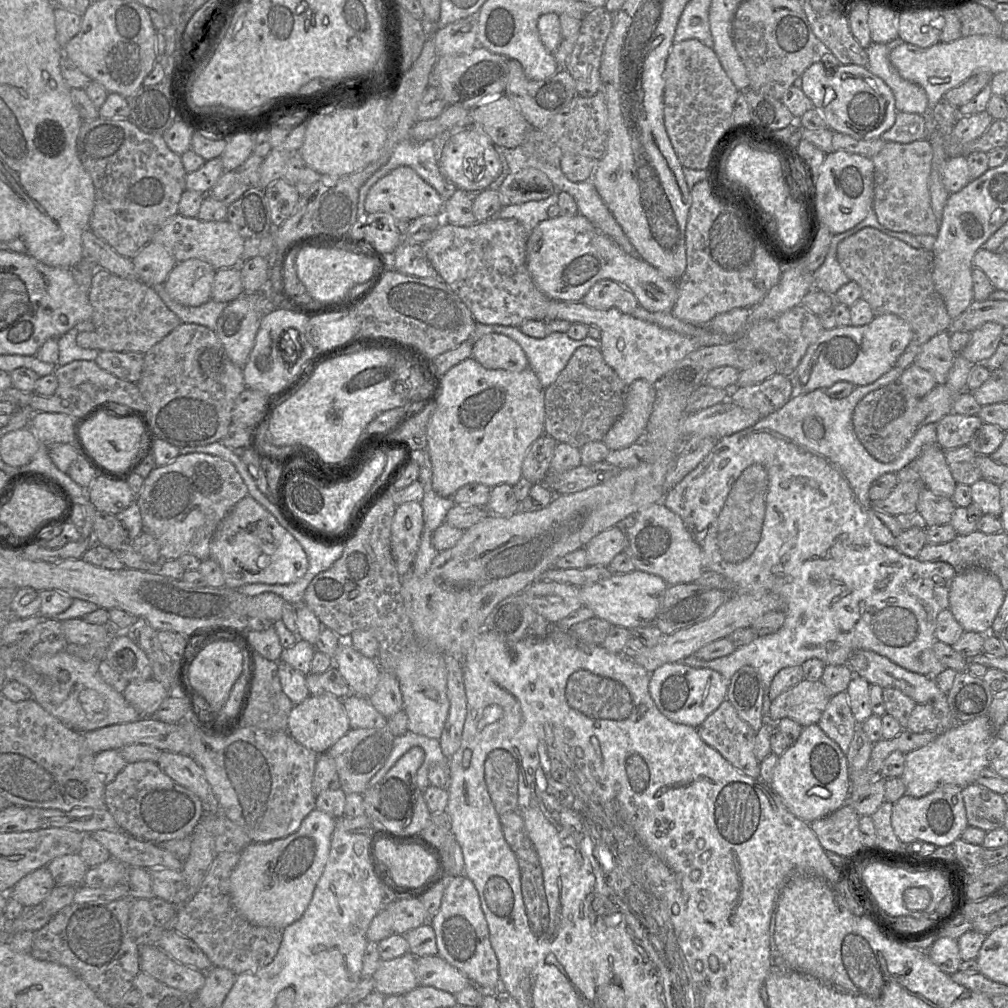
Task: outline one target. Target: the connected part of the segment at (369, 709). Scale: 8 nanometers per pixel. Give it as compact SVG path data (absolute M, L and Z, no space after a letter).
M351 693L342 701L351 729L387 727L387 718L371 705L368 698Z

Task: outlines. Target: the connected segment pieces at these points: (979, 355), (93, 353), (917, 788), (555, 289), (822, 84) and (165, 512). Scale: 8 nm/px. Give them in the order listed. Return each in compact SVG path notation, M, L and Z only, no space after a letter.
M996 322L984 323L971 332L968 343L959 354L973 364L984 363L1000 344L1003 328Z
M91 320L79 322L64 335L58 338L59 356L57 366L63 366L76 360L92 360L95 361L99 350L85 349L76 343L76 337L79 332L92 331L93 324Z
M988 715L942 729L925 746L904 753L905 763L900 778L905 785L905 794L919 798L943 785L964 787L974 783L980 771L988 767L987 750L994 738L995 730Z
M580 213L573 216L559 215L541 221L529 233L526 244L526 266L536 287L552 300L580 302L589 289L602 279L613 280L629 289L639 305L650 312L671 312L678 297L677 281L664 277L637 254L625 252L613 239L602 233Z
M822 62L813 63L802 74L803 93L824 117L827 128L855 139L876 139L889 130L896 118L895 99L890 87L867 67L840 64L828 69Z
M192 453L179 455L173 462L153 469L144 479L136 502L141 512L143 532L156 538L162 560L177 560L187 553L204 561L210 558L210 543L218 525L233 506L247 495L247 486L231 462L207 453Z

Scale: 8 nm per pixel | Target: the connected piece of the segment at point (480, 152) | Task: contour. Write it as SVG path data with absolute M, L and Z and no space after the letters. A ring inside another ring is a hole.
M472 126L462 130L456 130L440 148L440 166L447 179L456 186L457 189L466 191L469 194L478 193L489 188L501 173L501 161L495 144L479 128ZM472 162L483 165L484 173L479 179L474 178Z

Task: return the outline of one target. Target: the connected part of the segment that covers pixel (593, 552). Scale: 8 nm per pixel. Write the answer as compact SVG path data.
M611 527L594 536L585 546L590 566L609 566L613 558L624 551L626 535L617 527Z

